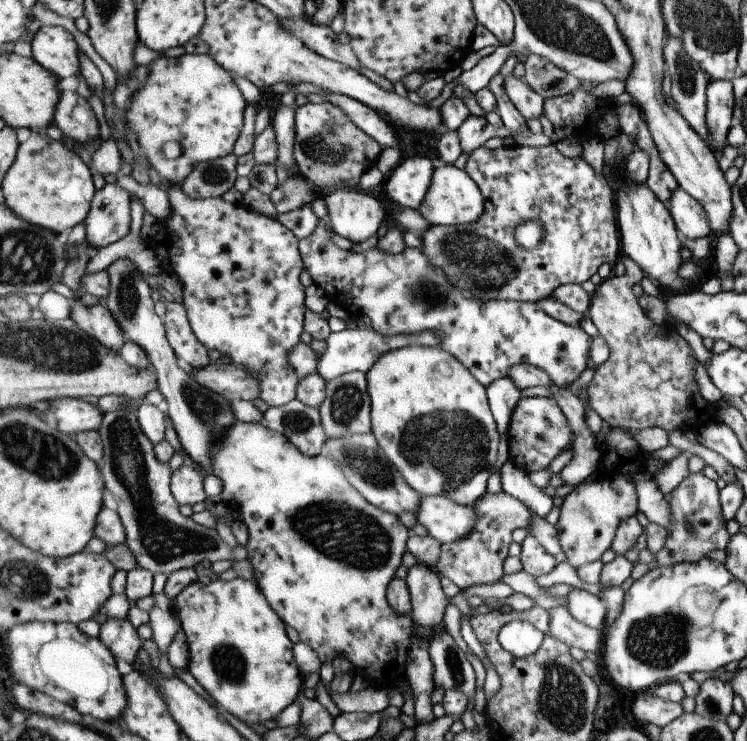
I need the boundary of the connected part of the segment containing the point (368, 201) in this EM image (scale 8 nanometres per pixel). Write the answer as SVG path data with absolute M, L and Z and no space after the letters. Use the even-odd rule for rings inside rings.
M338 188L324 193L327 216L337 234L359 244L390 220L385 207L364 190Z

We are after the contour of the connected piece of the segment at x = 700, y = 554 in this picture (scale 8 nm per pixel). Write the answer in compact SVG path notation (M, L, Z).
M689 473L677 490L669 496L673 524L669 526L669 538L661 552L654 554L659 567L675 566L681 562L697 562L707 557L711 550L723 550L730 542L725 522L719 508L718 489L714 480L700 473Z

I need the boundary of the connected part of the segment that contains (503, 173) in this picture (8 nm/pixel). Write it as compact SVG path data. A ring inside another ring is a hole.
M554 144L546 147L527 147L521 145L510 145L509 147L501 147L498 149L487 149L484 146L479 147L473 154L470 154L466 159L464 169L469 173L469 176L474 177L475 182L482 189L483 196L486 200L485 212L483 216L479 218L478 222L471 222L471 224L463 224L459 226L445 226L445 225L434 225L431 226L431 230L427 234L423 234L420 237L422 242L422 251L427 256L429 264L435 270L439 268L443 271L449 282L456 288L459 289L468 299L478 300L481 297L483 300L510 300L515 302L534 302L539 303L546 298L551 297L551 294L565 284L583 284L587 280L591 280L599 268L605 264L614 266L621 258L622 241L621 233L619 232L618 218L615 218L615 211L617 211L617 202L613 202L613 190L607 182L607 178L600 174L597 174L593 168L585 161L581 155L578 157L568 158L563 156ZM526 222L539 222L539 226L545 230L545 236L543 236L543 242L539 248L535 250L529 250L523 248L519 242L517 242L517 228L521 224Z

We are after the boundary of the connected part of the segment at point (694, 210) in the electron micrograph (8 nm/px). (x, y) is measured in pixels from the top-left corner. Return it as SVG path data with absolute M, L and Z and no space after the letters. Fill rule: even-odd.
M682 187L677 188L669 200L671 216L678 225L681 236L695 240L695 238L710 238L709 222L705 218L703 208L695 198L691 198Z

